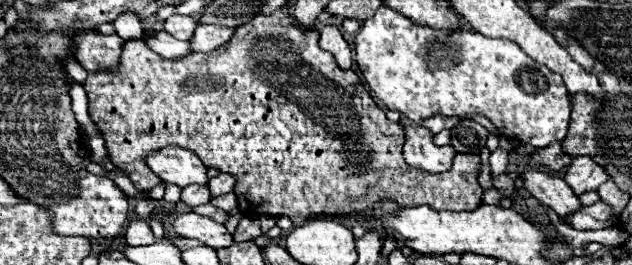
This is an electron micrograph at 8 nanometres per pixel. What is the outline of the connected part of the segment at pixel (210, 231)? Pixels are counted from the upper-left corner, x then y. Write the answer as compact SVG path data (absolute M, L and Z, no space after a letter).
M180 213L176 215L174 229L180 237L198 239L200 243L212 247L212 249L224 249L234 243L232 235L222 223L216 223L208 217L200 217L196 213Z

